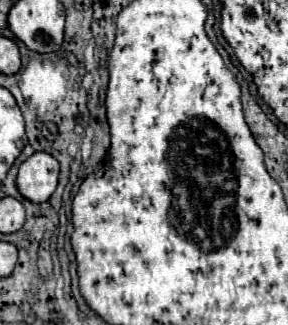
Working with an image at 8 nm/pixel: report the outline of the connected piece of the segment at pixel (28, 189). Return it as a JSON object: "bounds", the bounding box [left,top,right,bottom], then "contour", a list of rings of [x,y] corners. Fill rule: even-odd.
{"bounds":[17,151,59,203],"contour":[[[39,151],[21,163],[17,173],[17,189],[25,199],[43,203],[53,195],[57,179],[59,163],[49,153]]]}

